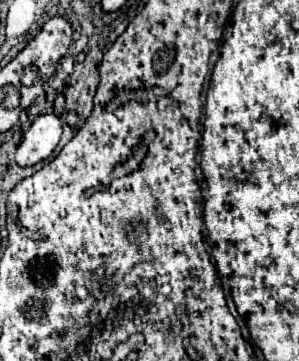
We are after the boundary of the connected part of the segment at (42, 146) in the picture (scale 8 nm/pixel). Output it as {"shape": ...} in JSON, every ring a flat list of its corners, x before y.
{"shape":[[52,113,40,115,32,121,30,129,24,133,18,149,16,149,16,163,20,167,34,167,48,159,56,149,62,135,60,119]]}

